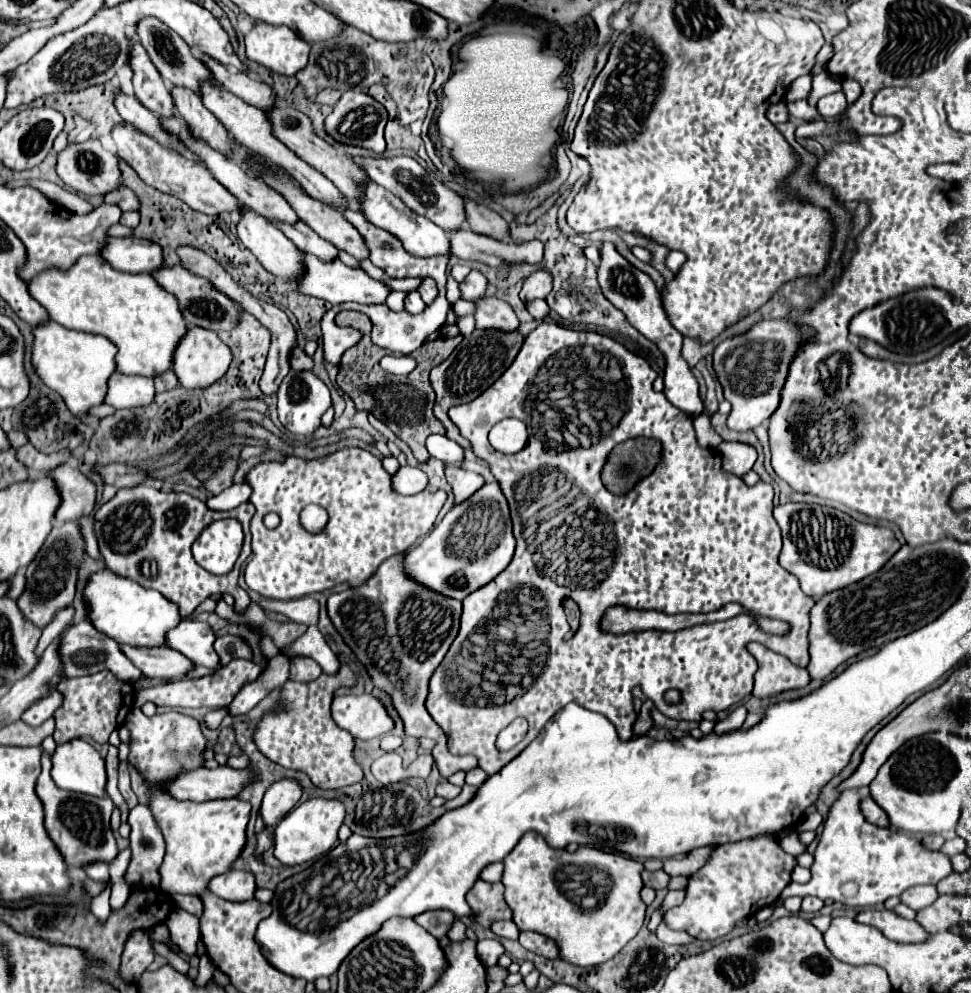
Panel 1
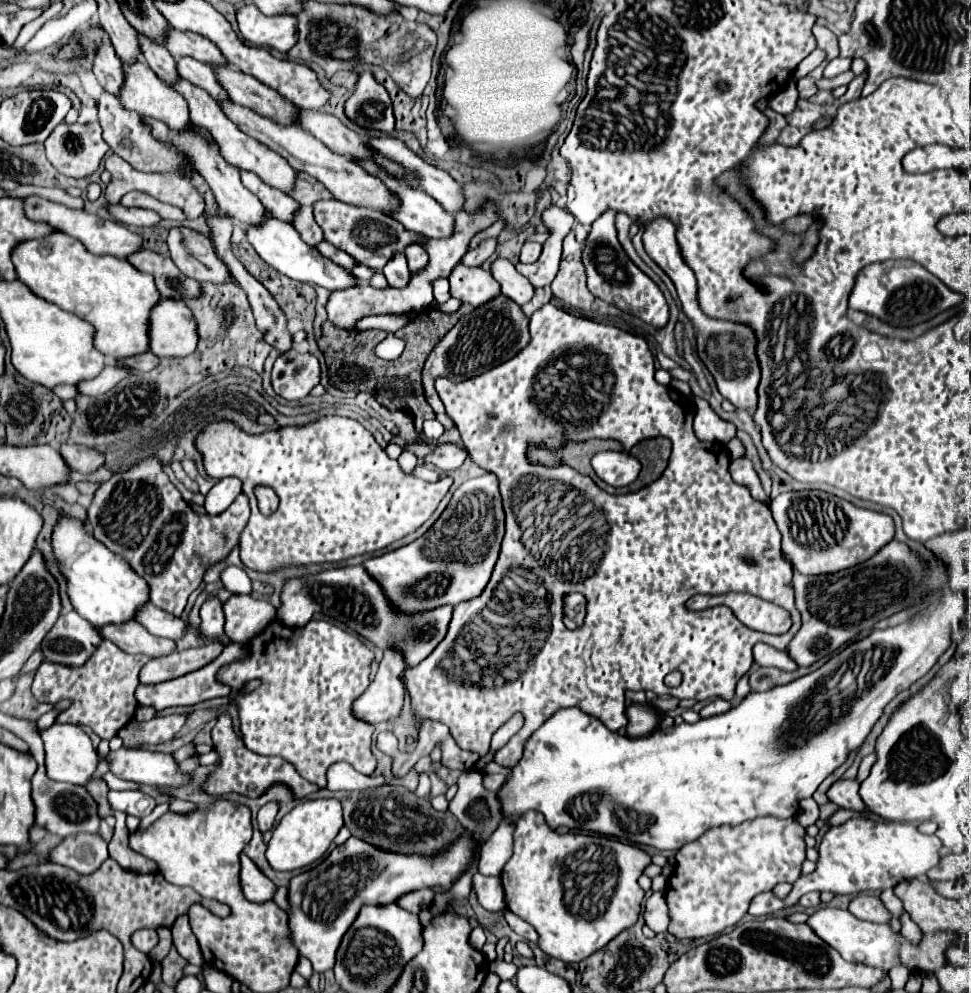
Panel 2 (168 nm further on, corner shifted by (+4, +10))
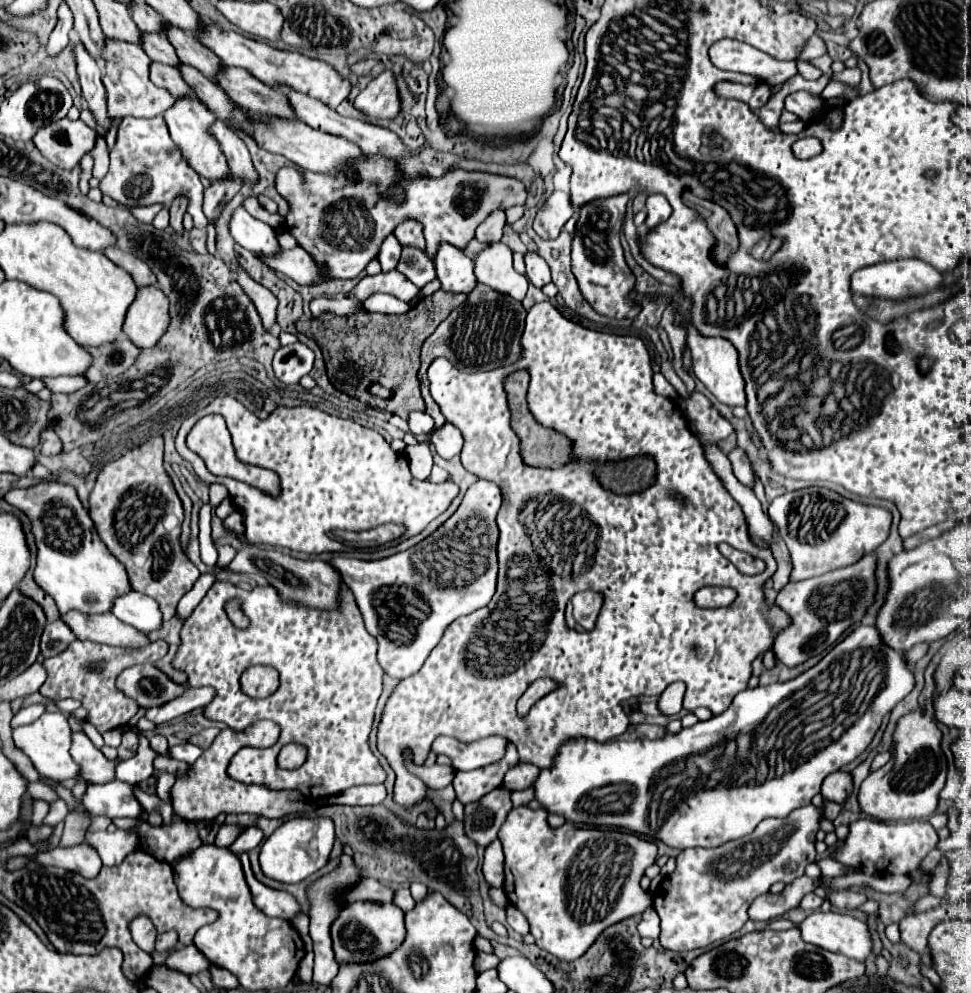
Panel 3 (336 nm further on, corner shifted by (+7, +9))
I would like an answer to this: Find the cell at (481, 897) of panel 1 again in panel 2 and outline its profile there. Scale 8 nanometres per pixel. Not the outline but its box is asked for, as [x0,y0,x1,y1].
[472,872,506,912]

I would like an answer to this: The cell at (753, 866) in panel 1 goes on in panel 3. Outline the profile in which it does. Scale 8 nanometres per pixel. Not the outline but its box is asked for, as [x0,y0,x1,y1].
[653,805,821,951]

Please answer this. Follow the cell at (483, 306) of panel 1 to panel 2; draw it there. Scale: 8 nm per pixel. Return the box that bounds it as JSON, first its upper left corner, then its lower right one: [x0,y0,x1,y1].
[450,264,500,308]

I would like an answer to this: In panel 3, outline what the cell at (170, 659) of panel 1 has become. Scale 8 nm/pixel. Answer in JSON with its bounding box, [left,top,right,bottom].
[61,611,149,647]

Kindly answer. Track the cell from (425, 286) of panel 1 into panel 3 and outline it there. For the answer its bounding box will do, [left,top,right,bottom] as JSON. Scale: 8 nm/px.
[393,219,425,249]

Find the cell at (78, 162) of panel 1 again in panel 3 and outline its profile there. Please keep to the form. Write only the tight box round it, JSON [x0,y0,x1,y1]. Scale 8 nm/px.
[33,117,95,169]

